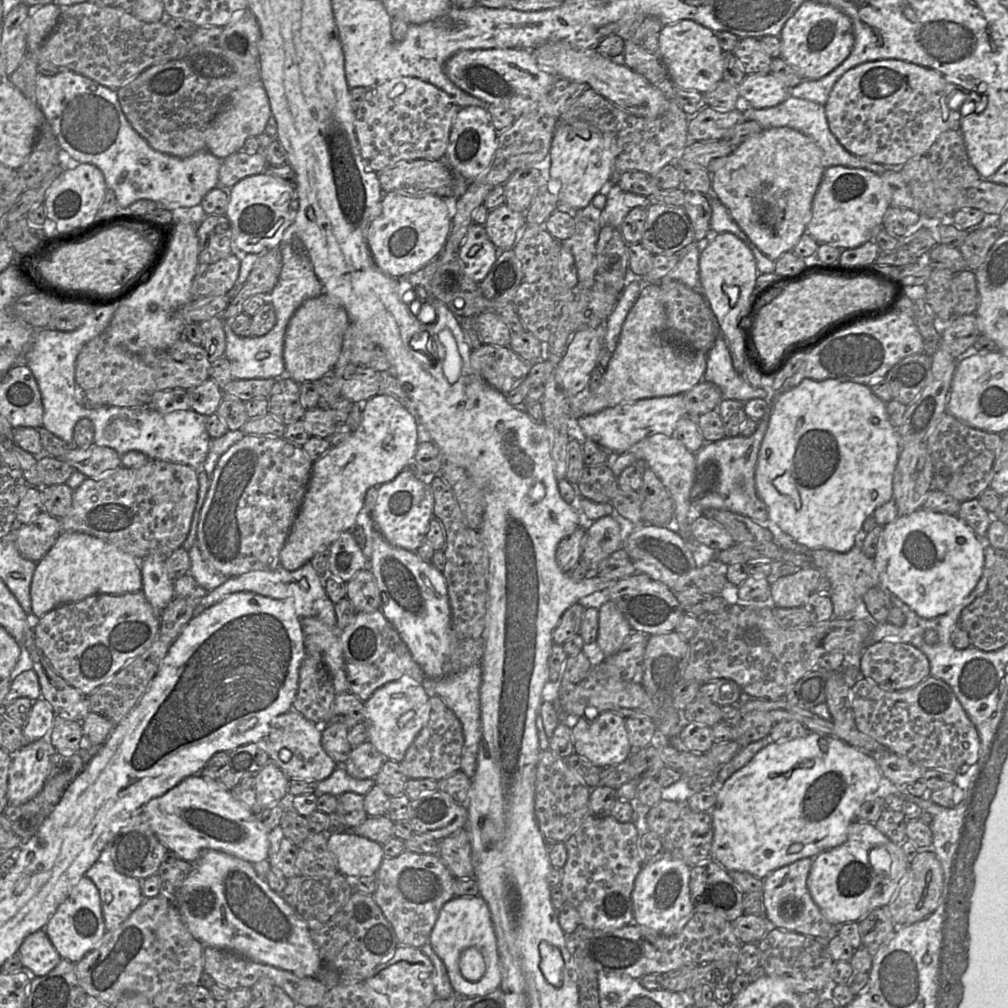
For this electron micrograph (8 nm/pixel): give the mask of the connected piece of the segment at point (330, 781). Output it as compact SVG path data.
M338 765L328 778L318 782L314 794L316 796L332 794L338 797L346 792L355 792L364 796L375 784L375 778L353 778Z

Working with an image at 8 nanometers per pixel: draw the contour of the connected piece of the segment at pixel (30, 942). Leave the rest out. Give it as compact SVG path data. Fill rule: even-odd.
M45 929L30 934L21 944L18 955L24 968L36 977L47 975L62 960Z

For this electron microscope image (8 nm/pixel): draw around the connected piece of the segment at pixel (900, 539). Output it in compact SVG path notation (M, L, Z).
M920 508L911 514L898 516L884 526L874 556L880 586L896 595L920 617L938 617L959 605L975 588L983 573L986 545L986 540L979 538L957 515Z

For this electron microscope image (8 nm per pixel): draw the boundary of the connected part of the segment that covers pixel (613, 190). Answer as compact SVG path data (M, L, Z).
M618 184L611 186L606 197L606 205L597 221L599 229L611 225L620 230L624 218L631 209L634 207L647 209L650 205L649 198L624 191Z

